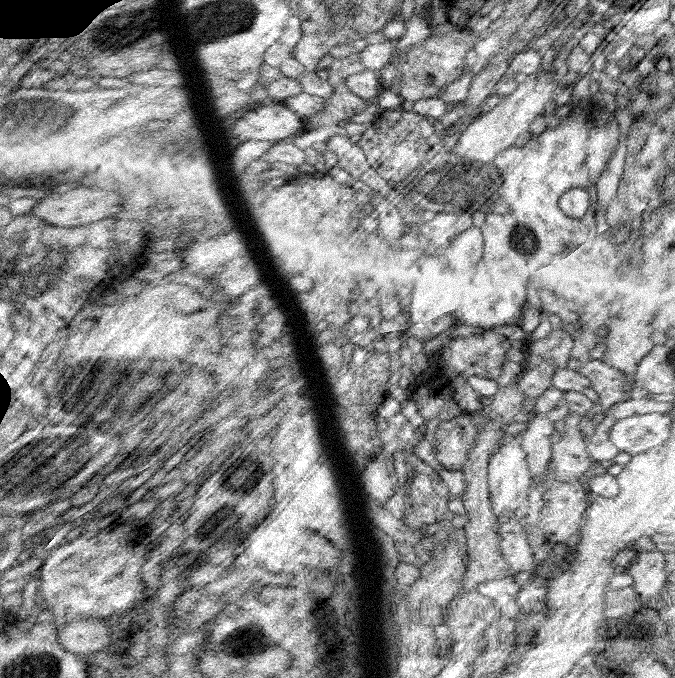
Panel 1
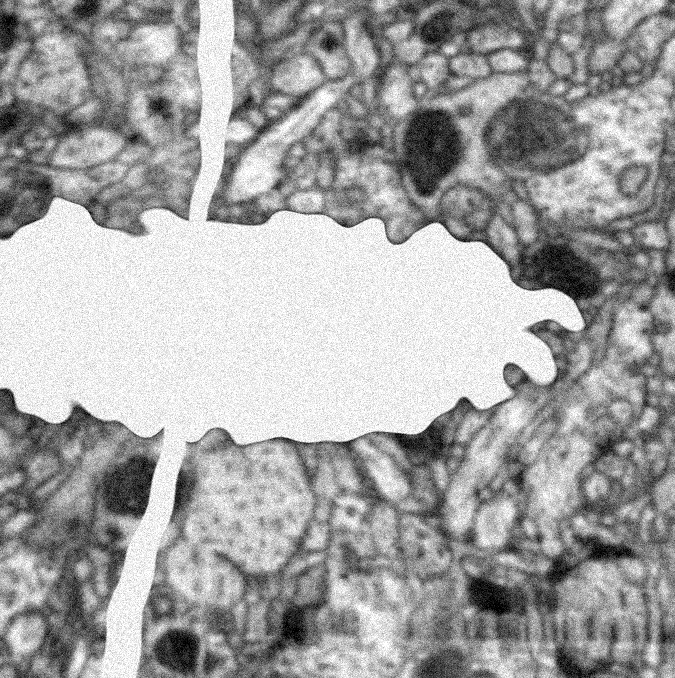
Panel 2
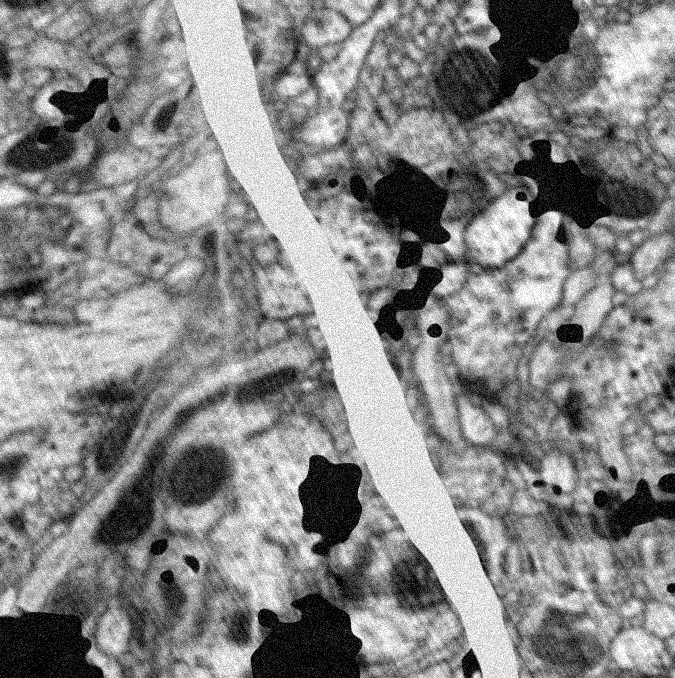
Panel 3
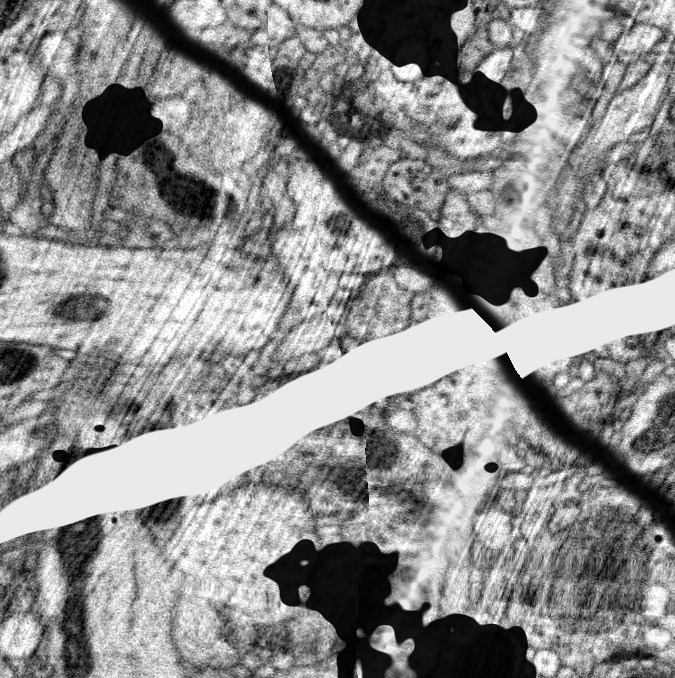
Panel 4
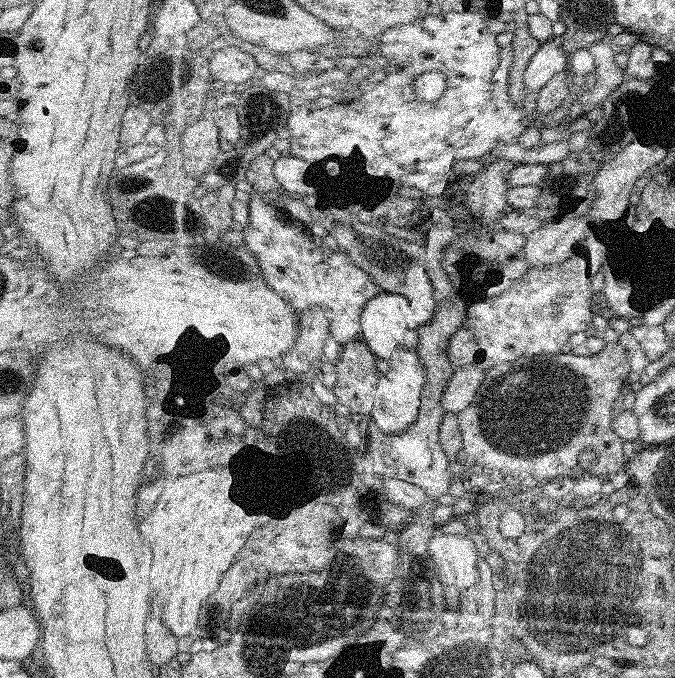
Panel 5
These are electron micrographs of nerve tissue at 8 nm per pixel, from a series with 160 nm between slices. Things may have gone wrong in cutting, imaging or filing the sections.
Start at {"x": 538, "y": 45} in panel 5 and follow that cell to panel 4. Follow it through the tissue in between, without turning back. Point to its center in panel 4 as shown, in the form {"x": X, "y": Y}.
{"x": 478, "y": 49}

